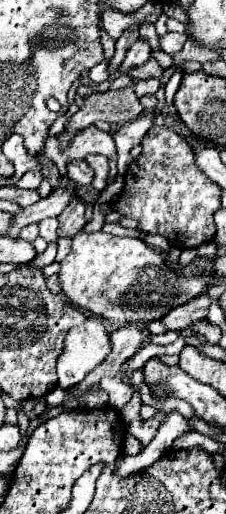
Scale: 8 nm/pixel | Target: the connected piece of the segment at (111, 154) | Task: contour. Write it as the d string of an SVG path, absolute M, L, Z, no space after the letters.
M89 125L87 129L77 133L77 137L71 141L67 151L59 153L59 145L57 145L55 137L49 137L45 141L45 149L43 149L43 155L53 159L53 163L57 165L61 175L65 175L65 163L69 159L85 159L89 153L101 153L109 160L117 160L116 146L111 133L101 131L95 125Z

